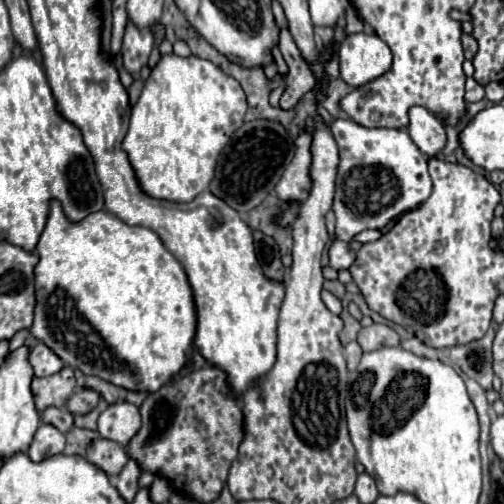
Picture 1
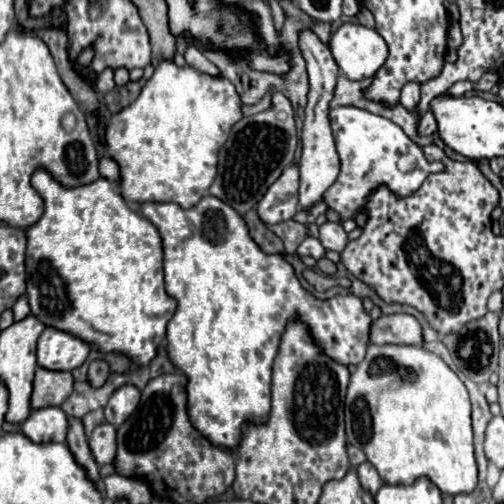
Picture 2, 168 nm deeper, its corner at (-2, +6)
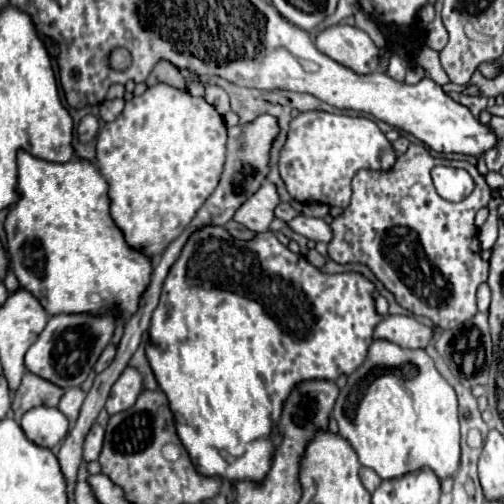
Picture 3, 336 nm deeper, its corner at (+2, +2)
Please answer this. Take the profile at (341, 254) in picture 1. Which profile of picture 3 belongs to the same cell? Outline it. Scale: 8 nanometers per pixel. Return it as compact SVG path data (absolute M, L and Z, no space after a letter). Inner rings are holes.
M295 216L291 222L287 222L291 230L299 232L301 236L315 240L315 242L331 242L331 226L321 220L321 218L305 218L305 216Z

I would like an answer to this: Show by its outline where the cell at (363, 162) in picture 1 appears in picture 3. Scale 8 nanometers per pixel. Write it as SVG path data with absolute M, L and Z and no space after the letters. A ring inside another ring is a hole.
M301 112L291 122L291 132L281 150L279 172L289 194L303 204L319 202L347 208L351 200L351 180L357 170L387 172L395 164L395 150L379 126L363 116L329 112Z

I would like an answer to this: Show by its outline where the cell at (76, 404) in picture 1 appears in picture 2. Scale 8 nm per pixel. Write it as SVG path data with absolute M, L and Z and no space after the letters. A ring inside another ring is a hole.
M95 360L95 362L91 362L91 366L89 366L89 382L91 382L95 388L101 386L101 384L105 384L107 376L109 376L109 364L107 364L105 360Z

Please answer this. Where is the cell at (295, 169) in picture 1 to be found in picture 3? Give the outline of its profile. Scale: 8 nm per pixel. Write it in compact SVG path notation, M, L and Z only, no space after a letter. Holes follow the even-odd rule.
M267 182L263 184L233 216L233 220L241 222L245 228L253 230L253 232L267 232L269 224L275 218L275 208L279 206L281 198L277 192L277 186Z

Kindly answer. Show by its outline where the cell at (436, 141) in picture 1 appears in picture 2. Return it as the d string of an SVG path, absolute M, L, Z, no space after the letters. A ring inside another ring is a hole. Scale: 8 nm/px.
M407 82L401 90L401 104L409 110L415 112L415 106L419 102L419 84L417 82Z

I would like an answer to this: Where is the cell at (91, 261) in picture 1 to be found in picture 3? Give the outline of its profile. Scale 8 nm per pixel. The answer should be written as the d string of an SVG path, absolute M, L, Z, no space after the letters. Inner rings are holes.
M27 152L17 154L19 202L9 210L5 220L7 250L13 262L13 272L19 284L31 292L49 316L57 314L87 314L87 316L115 316L125 320L139 308L139 292L151 284L153 262L139 250L125 242L123 232L117 228L109 214L107 182L99 170L85 160L71 160L67 164L55 164L39 160Z

